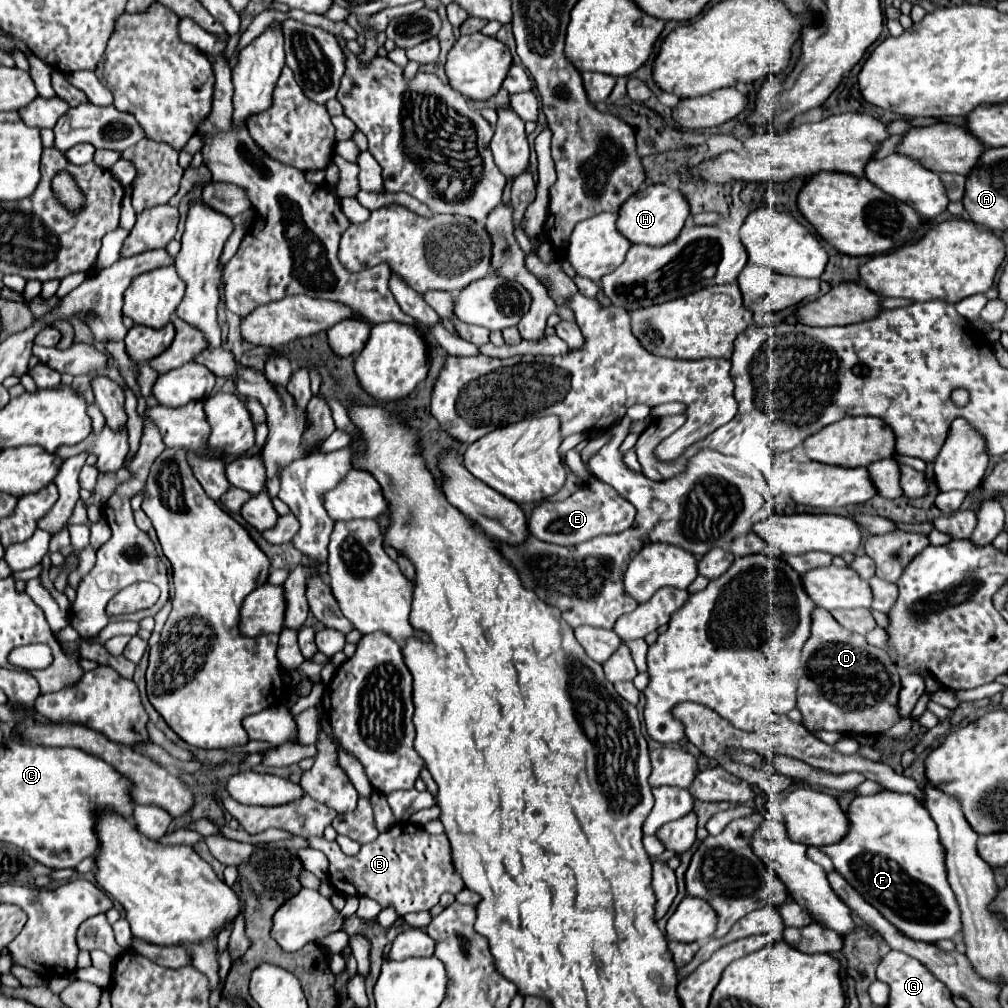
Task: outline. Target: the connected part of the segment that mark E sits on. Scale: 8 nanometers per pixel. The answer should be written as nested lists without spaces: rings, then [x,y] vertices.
[[[593,478],[591,482],[587,482],[585,486],[581,486],[577,492],[573,492],[569,498],[561,502],[537,504],[527,524],[529,524],[529,532],[535,538],[569,548],[601,534],[619,534],[633,524],[633,518],[635,518],[635,508],[625,498],[621,498],[615,488]]]

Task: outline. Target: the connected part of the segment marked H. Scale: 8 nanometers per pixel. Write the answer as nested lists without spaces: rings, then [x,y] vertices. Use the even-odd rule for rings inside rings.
[[[651,184],[641,188],[637,194],[633,194],[621,208],[617,218],[619,232],[631,242],[631,244],[647,244],[647,246],[665,246],[673,242],[679,232],[685,226],[685,220],[689,216],[689,204],[681,196],[681,192],[665,186],[665,184]]]

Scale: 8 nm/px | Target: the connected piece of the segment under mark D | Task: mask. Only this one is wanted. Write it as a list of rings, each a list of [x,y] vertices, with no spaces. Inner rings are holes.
[[[815,608],[811,614],[811,636],[803,644],[797,678],[797,708],[803,714],[801,724],[807,730],[831,730],[847,736],[879,736],[901,720],[897,706],[901,682],[895,660],[889,656],[889,652],[869,646],[865,636],[841,628],[841,624],[837,624],[835,618],[823,608]]]

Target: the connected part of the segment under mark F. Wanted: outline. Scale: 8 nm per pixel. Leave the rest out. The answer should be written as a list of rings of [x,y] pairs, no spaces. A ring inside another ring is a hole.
[[[883,790],[879,794],[873,794],[873,796],[857,796],[849,810],[849,834],[837,842],[837,844],[831,844],[831,846],[821,846],[821,852],[825,852],[833,864],[835,864],[835,870],[871,904],[875,906],[897,930],[901,930],[905,936],[913,938],[913,940],[925,940],[925,942],[937,942],[937,940],[945,940],[945,938],[955,938],[961,934],[961,910],[959,910],[959,904],[957,904],[957,898],[949,886],[949,880],[947,880],[947,868],[945,868],[945,850],[943,850],[943,844],[939,842],[939,834],[937,834],[937,828],[935,828],[935,822],[933,818],[929,816],[927,808],[913,796],[913,794],[899,794],[899,792],[891,792],[891,790]]]

